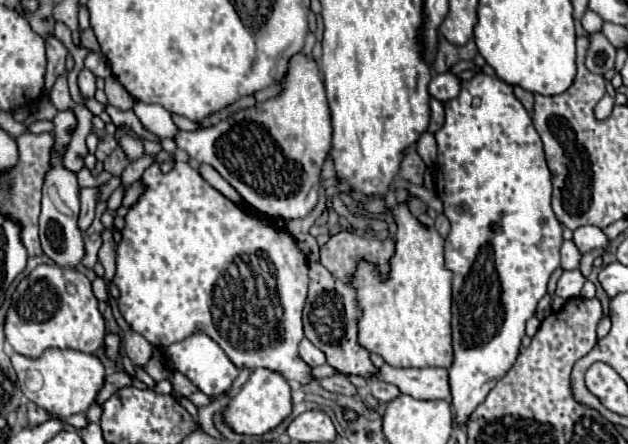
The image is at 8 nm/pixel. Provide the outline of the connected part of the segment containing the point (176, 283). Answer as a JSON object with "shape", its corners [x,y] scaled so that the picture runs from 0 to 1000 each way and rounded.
{"shape":[[[283,360],[277,383],[271,383],[268,392],[255,392],[255,374],[242,369],[239,378],[232,378],[226,405],[236,419],[236,428],[223,441],[220,459],[210,464],[207,477],[201,482],[201,509],[194,514],[194,545],[185,563],[182,640],[191,653],[191,680],[188,680],[191,703],[194,703],[197,721],[207,730],[207,739],[217,743],[220,752],[226,752],[245,784],[264,784],[277,770],[299,761],[309,748],[322,748],[322,752],[334,757],[360,793],[360,802],[366,806],[366,815],[376,829],[395,829],[395,833],[424,829],[424,833],[449,842],[459,860],[465,860],[465,856],[471,856],[475,865],[494,860],[494,824],[484,820],[484,811],[475,802],[475,770],[484,761],[481,694],[484,694],[487,658],[490,658],[490,590],[487,590],[484,572],[471,559],[471,545],[462,536],[462,527],[452,518],[436,518],[433,509],[420,505],[417,495],[401,491],[392,477],[385,477],[369,450],[363,450],[344,423],[328,414],[328,405],[322,405],[322,396],[299,365]]]}

